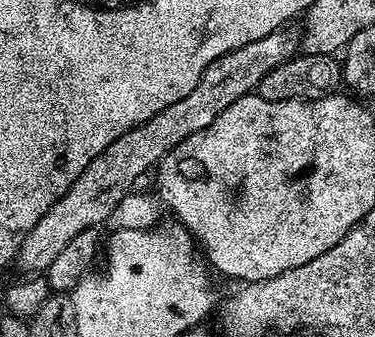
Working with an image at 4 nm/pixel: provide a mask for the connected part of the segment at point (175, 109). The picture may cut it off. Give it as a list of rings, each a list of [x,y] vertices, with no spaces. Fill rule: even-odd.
[[[278,29],[270,36],[262,36],[262,40],[254,40],[254,44],[246,44],[242,48],[222,56],[207,70],[204,78],[194,88],[194,92],[190,96],[178,100],[170,108],[155,114],[143,126],[136,126],[130,132],[123,134],[118,140],[114,140],[112,149],[107,150],[105,154],[99,154],[86,168],[86,172],[82,172],[82,176],[78,176],[78,180],[74,180],[72,187],[48,209],[46,216],[42,216],[42,220],[38,220],[38,224],[24,237],[24,243],[20,245],[20,253],[18,255],[18,263],[20,262],[21,268],[30,270],[26,272],[47,271],[48,266],[54,264],[54,259],[58,257],[58,252],[62,252],[62,248],[66,248],[66,244],[70,244],[70,240],[74,240],[74,236],[78,236],[80,232],[103,227],[103,222],[107,223],[111,219],[112,212],[116,209],[116,206],[122,204],[122,200],[127,194],[133,193],[135,186],[132,185],[152,165],[153,169],[174,147],[181,146],[194,132],[204,130],[210,124],[214,124],[214,120],[218,120],[218,116],[222,116],[222,112],[226,112],[226,108],[230,108],[230,104],[234,104],[238,100],[245,98],[247,94],[253,93],[268,72],[297,57],[298,43],[301,41],[302,34],[299,29],[297,31],[292,29]]]

